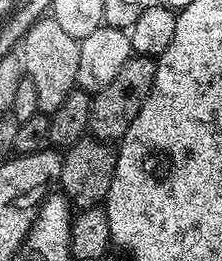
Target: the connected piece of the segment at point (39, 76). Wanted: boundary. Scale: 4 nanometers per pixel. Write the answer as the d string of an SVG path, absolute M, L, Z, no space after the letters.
M51 18L38 20L26 30L24 39L18 45L18 55L24 66L24 75L34 82L41 112L56 112L76 88L79 49L80 41L70 38L70 34L66 34L66 30L62 30L62 26L58 26L58 22Z

